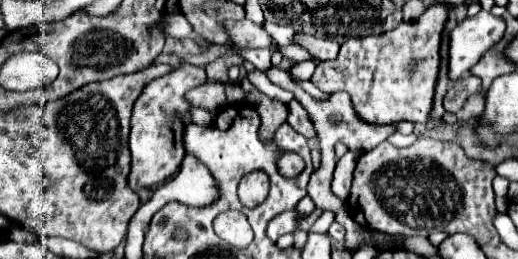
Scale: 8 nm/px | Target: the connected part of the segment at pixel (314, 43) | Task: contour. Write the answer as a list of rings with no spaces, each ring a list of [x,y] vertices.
[[[296,33],[294,39],[292,39],[292,45],[298,45],[298,47],[304,47],[308,49],[310,53],[318,55],[318,59],[334,59],[338,55],[338,49],[340,45],[336,41],[326,41],[326,39],[318,39],[318,37],[312,37],[308,33]]]

